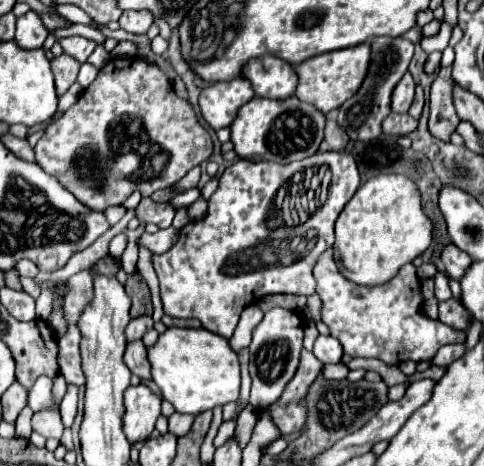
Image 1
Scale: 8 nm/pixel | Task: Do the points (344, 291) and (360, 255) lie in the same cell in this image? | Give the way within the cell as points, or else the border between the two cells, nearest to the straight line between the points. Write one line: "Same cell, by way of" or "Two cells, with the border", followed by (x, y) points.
Two cells, with the border (342, 273), (344, 278), (347, 278), (351, 283), (375, 286), (389, 282), (396, 276), (402, 266), (412, 263)

